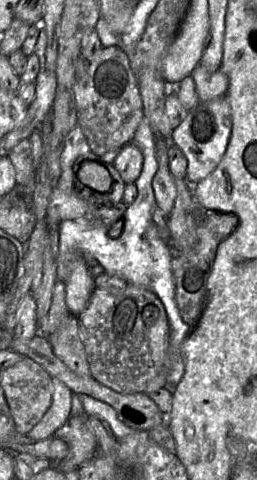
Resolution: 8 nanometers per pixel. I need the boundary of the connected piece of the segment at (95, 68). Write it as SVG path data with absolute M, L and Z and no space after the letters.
M117 46L102 47L88 60L85 75L74 84L73 96L78 125L90 150L98 156L120 150L129 144L144 118L137 78L128 55Z

